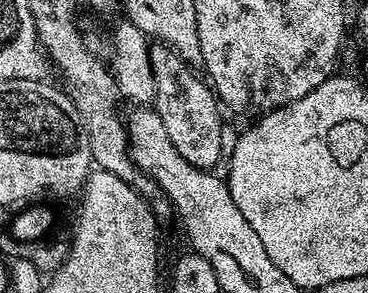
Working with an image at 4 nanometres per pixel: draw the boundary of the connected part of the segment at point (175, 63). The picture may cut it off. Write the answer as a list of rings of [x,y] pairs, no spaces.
[[[155,43],[151,47],[150,61],[156,82],[152,107],[164,122],[164,130],[168,130],[172,146],[176,146],[178,153],[192,166],[203,170],[213,169],[213,164],[224,156],[222,116],[218,113],[220,101],[213,87],[164,44]]]

